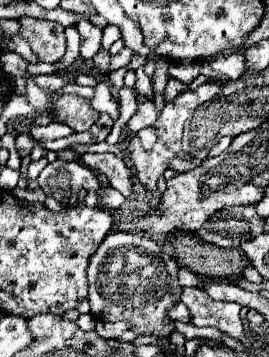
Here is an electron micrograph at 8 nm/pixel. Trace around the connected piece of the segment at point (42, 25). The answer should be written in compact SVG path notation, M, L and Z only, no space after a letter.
M31 16L19 18L19 36L29 42L29 46L39 54L43 62L59 62L65 54L65 34L63 26L51 20L37 20Z

